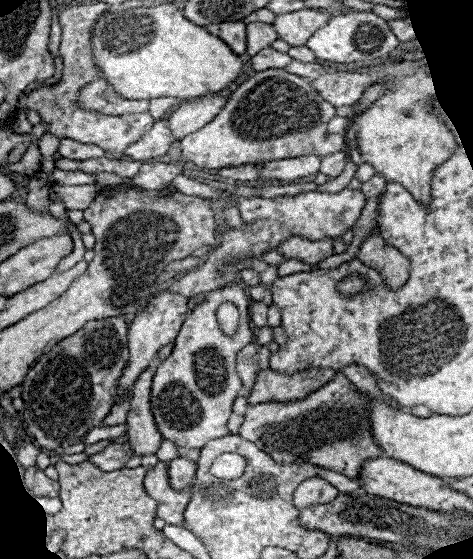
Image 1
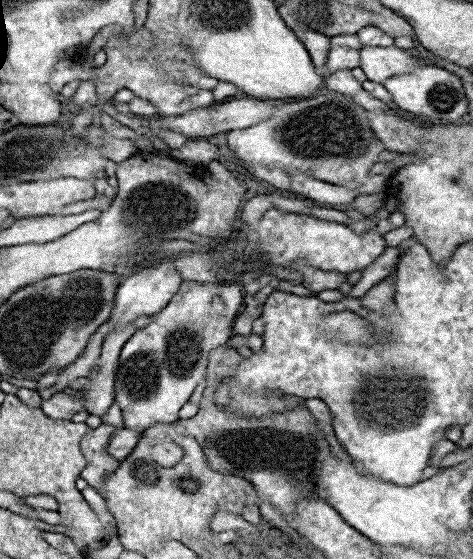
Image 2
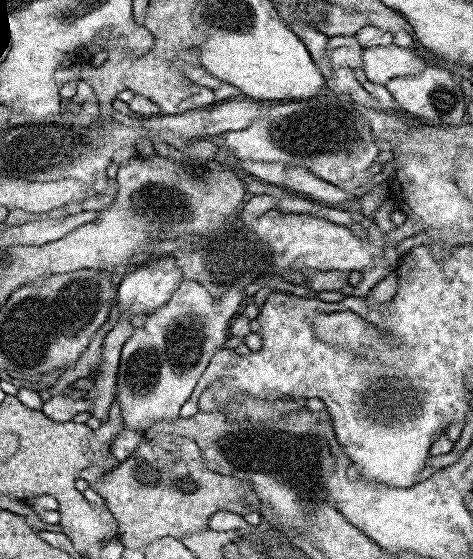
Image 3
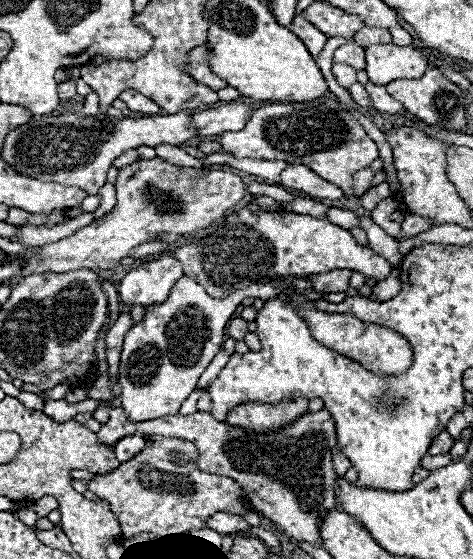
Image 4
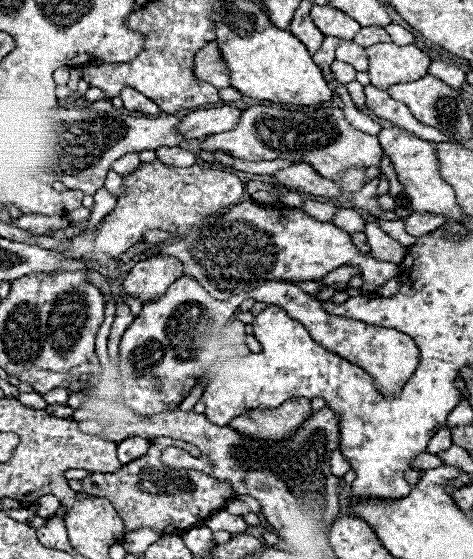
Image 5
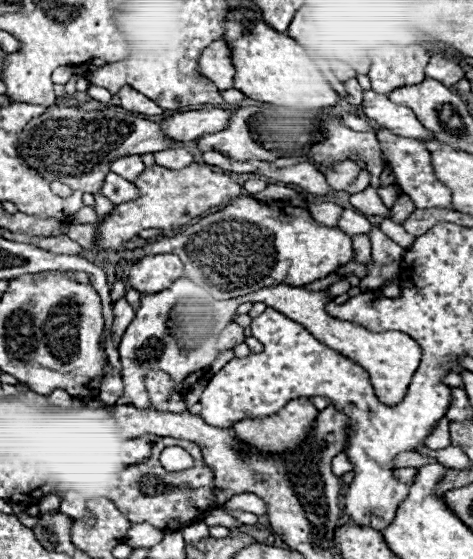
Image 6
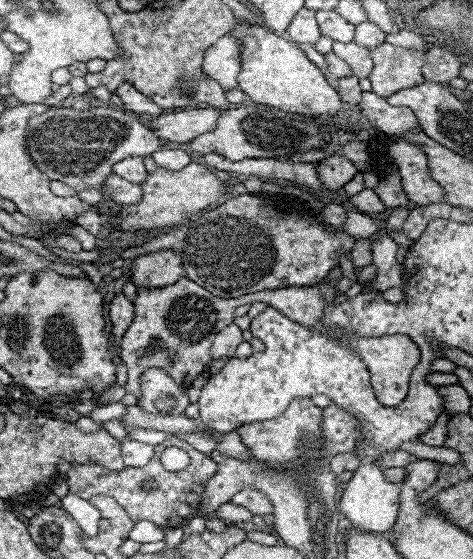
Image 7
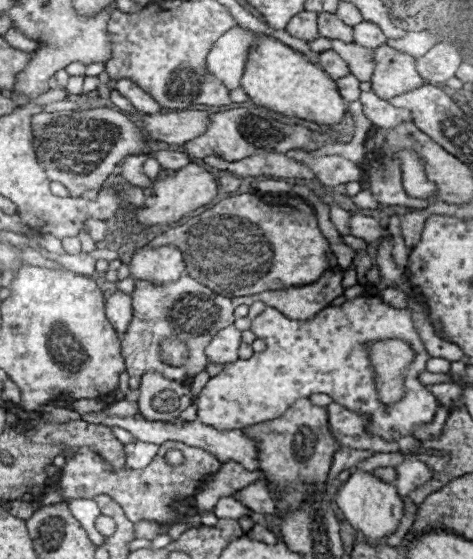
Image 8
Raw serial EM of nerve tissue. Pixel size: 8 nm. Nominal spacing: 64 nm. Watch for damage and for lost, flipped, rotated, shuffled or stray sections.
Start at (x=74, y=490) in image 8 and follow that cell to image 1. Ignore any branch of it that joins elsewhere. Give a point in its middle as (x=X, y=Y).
(x=235, y=520)

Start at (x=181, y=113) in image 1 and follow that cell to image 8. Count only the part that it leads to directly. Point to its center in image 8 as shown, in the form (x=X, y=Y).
(x=174, y=128)

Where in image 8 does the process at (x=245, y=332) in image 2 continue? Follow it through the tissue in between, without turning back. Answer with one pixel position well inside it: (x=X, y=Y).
(x=224, y=350)

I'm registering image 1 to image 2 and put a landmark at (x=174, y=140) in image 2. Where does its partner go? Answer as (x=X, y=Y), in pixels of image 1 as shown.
(x=130, y=169)

